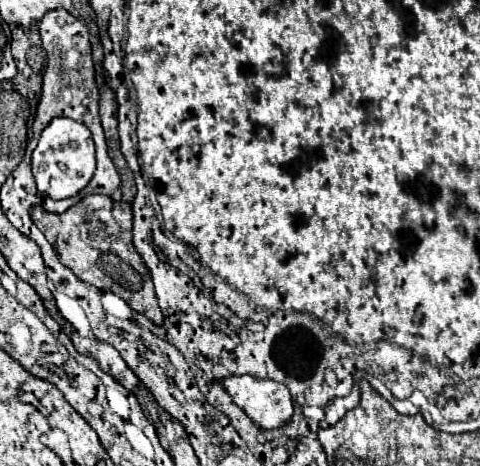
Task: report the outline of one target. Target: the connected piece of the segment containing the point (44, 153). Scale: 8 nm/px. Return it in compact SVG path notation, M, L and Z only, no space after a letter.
M68 117L52 119L42 131L36 149L32 151L32 175L36 179L38 191L52 199L72 197L80 189L84 189L84 185L88 185L94 171L96 171L94 141L88 127Z

